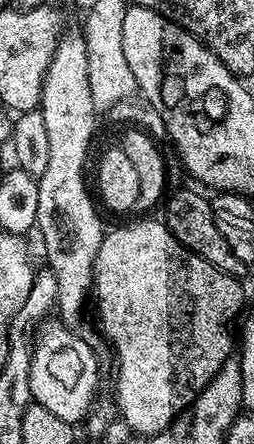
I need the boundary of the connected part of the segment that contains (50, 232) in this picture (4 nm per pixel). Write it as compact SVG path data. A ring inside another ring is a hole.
M70 33L63 34L56 45L56 53L52 53L52 61L48 65L48 73L44 77L44 85L42 86L42 101L40 110L44 117L44 129L48 132L48 165L44 168L44 173L37 176L38 181L38 196L36 197L36 209L38 210L38 222L36 224L37 234L42 234L42 247L46 250L46 259L48 262L48 269L56 277L56 297L58 306L56 308L57 318L60 320L62 326L67 327L72 333L76 333L80 338L86 340L89 347L98 349L103 346L104 340L95 324L86 320L86 307L88 311L88 304L92 299L92 288L94 285L94 262L96 261L96 253L102 244L102 236L104 234L104 226L102 227L102 219L98 216L99 208L96 206L95 196L86 188L86 154L90 151L90 142L94 139L94 114L96 108L92 101L92 89L88 85L88 49L86 48L85 34L78 33L78 35L70 35Z

